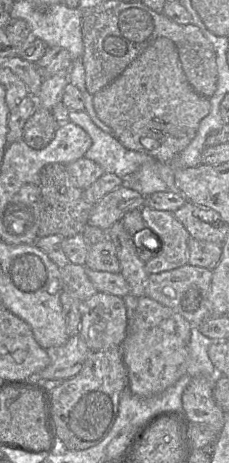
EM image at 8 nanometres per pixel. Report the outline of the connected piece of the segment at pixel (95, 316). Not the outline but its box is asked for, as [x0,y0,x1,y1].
[79,292,127,351]

